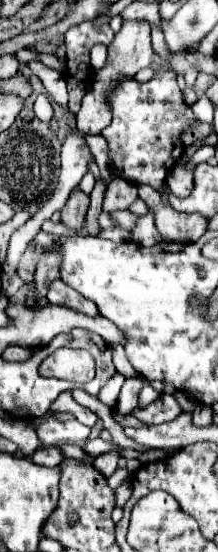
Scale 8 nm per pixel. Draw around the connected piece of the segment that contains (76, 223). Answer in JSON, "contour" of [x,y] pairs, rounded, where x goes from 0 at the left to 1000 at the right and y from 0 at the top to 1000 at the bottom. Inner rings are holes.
{"contour":[[[344,341],[344,344],[317,351],[317,362],[307,362],[298,377],[280,380],[280,402],[289,402],[307,413],[335,413],[335,417],[381,413],[399,377],[408,377],[408,355],[381,351],[362,341]]]}

